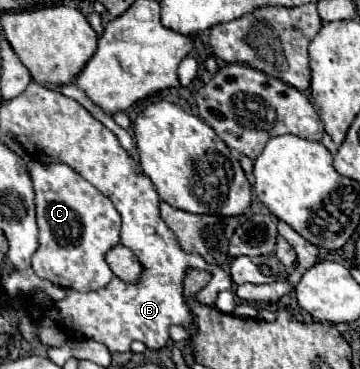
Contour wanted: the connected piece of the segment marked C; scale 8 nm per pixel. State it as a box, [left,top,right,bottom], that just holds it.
[30,161,120,291]

